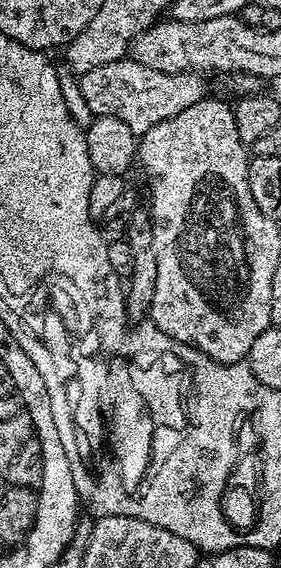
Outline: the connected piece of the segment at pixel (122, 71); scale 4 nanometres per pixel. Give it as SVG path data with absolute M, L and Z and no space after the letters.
M130 58L95 66L95 70L87 70L87 74L79 77L83 99L94 117L119 118L131 126L134 134L144 134L151 126L159 126L159 122L167 122L175 118L175 114L187 110L187 106L195 106L195 102L206 99L205 84L200 78L197 74L161 73Z

